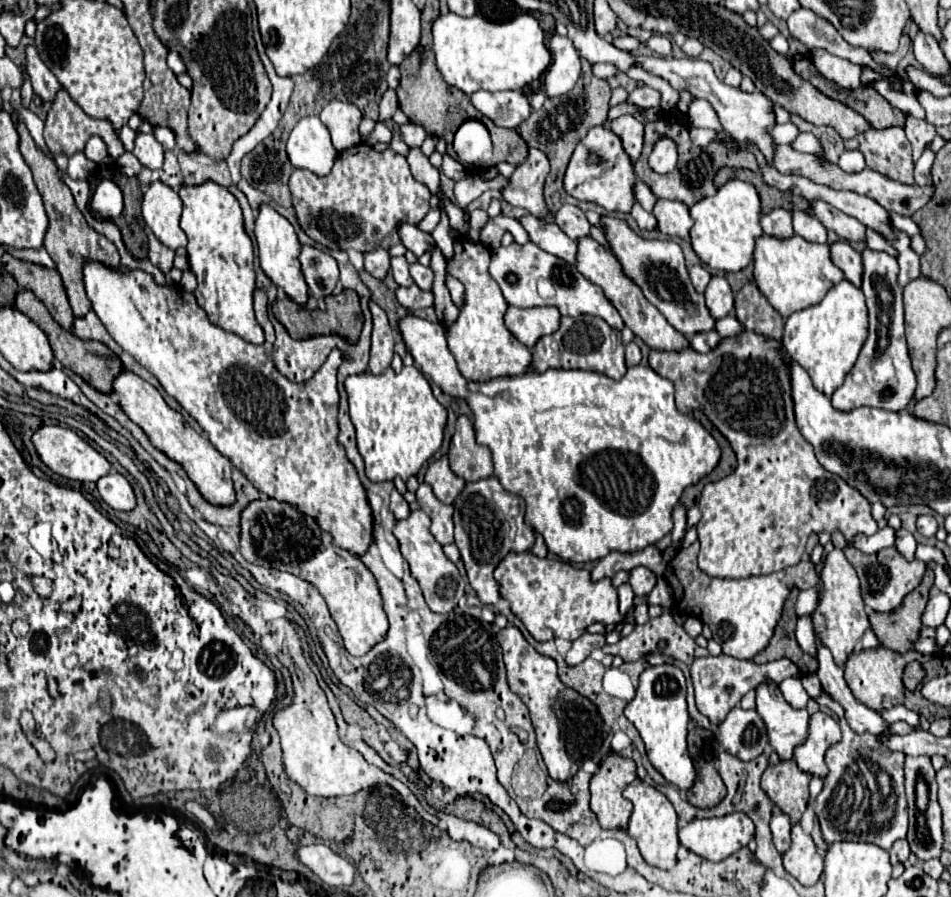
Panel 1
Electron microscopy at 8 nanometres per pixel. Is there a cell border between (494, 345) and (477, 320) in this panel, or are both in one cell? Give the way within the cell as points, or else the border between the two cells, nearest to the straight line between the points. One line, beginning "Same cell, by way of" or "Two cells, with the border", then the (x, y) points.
Same cell, by way of (482, 329)

